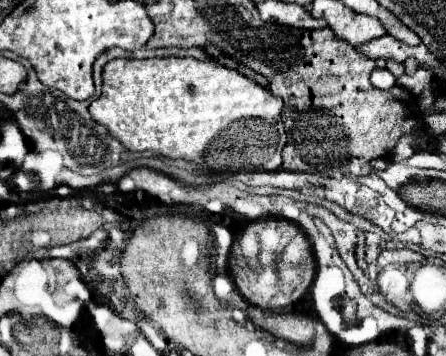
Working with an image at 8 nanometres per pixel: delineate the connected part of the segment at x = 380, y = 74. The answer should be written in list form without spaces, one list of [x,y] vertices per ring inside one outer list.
[[[375,68],[371,74],[371,84],[379,90],[391,90],[396,84],[396,78],[393,78],[393,74],[389,74],[389,70]]]

